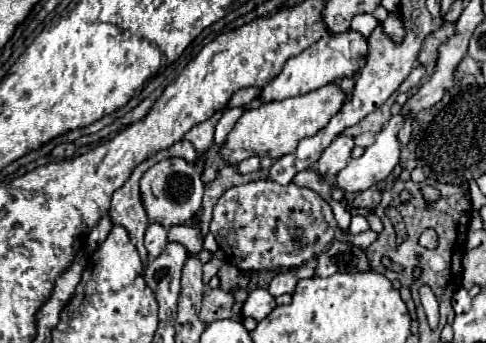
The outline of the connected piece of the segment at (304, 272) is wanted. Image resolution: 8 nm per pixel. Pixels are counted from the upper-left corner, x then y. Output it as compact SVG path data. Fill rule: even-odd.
M301 266L301 268L293 268L293 270L287 270L287 272L281 272L277 274L273 280L271 280L271 286L269 286L269 292L273 296L281 296L281 294L293 294L295 286L299 280L303 278L313 278L315 276L315 268L313 266Z

